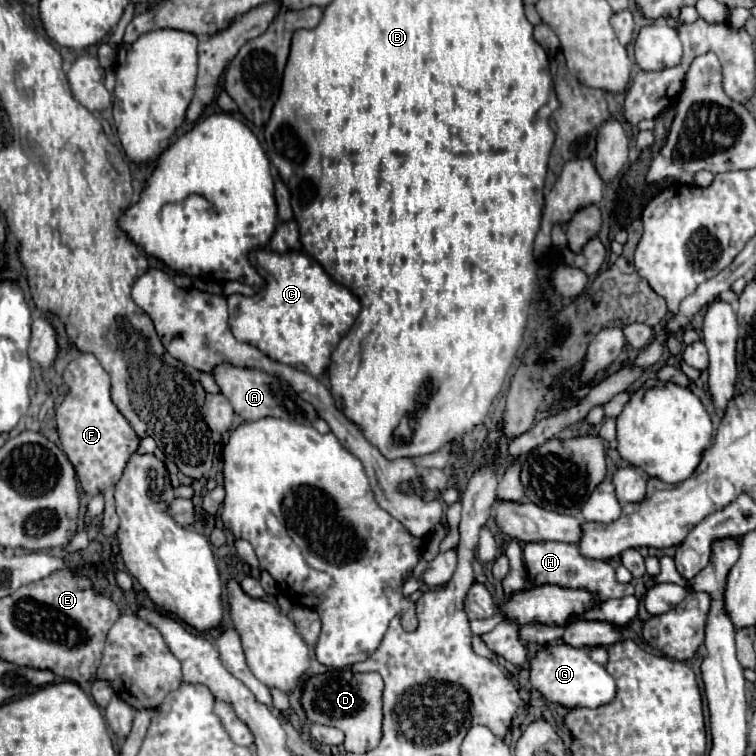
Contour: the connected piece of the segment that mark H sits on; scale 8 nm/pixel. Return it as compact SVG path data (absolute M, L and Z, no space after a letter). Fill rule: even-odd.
M532 542L524 546L524 564L528 570L528 578L532 586L544 586L544 584L556 584L562 588L582 588L592 592L600 602L622 598L628 594L634 594L632 584L620 584L614 578L614 568L608 562L584 558L580 560L580 550L574 544L562 544L562 542Z

